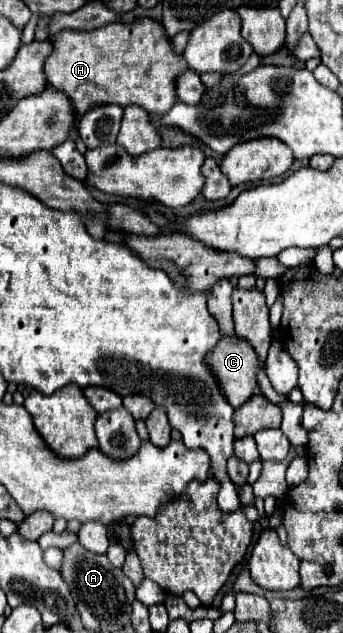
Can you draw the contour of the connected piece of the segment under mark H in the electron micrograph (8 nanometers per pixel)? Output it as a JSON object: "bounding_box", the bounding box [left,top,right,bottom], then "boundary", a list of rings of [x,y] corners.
{"bounding_box":[44,19,186,119],"boundary":[[[138,19],[136,23],[130,25],[122,25],[122,23],[110,23],[92,31],[70,31],[70,29],[62,29],[58,33],[52,35],[52,45],[54,51],[50,53],[50,57],[46,59],[44,65],[44,73],[46,73],[46,83],[56,89],[62,91],[72,107],[74,107],[74,115],[76,119],[80,119],[82,115],[86,115],[90,109],[98,107],[98,105],[120,105],[120,107],[130,107],[130,105],[138,105],[146,111],[168,111],[176,97],[176,75],[186,69],[186,63],[182,59],[182,55],[176,55],[172,51],[172,45],[164,33],[164,27],[154,21],[154,19]]]}

